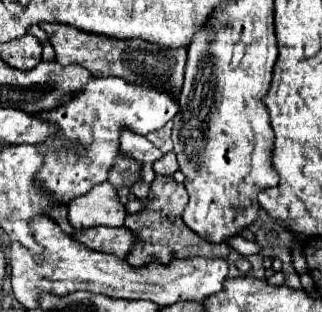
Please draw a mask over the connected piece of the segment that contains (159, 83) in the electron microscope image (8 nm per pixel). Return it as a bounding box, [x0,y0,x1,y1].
[41,24,187,96]

